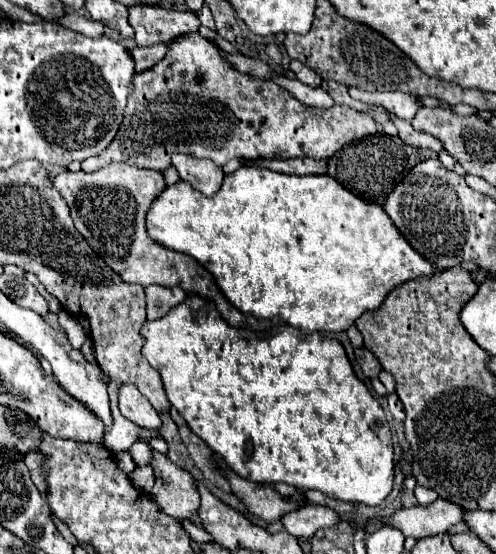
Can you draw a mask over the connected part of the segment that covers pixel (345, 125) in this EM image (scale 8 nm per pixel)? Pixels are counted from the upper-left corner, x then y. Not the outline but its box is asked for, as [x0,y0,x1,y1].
[82,32,376,172]

